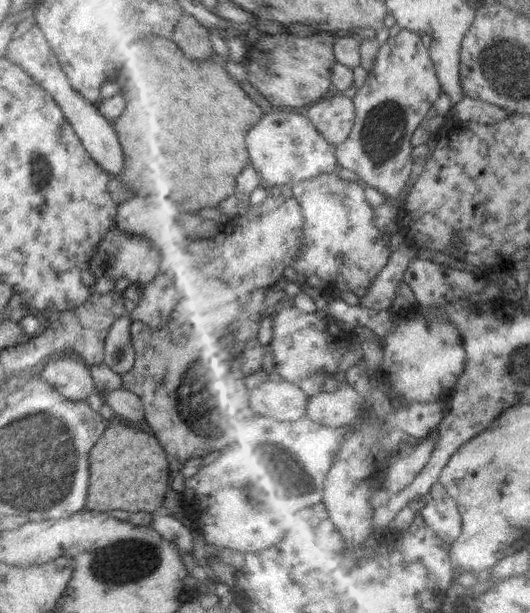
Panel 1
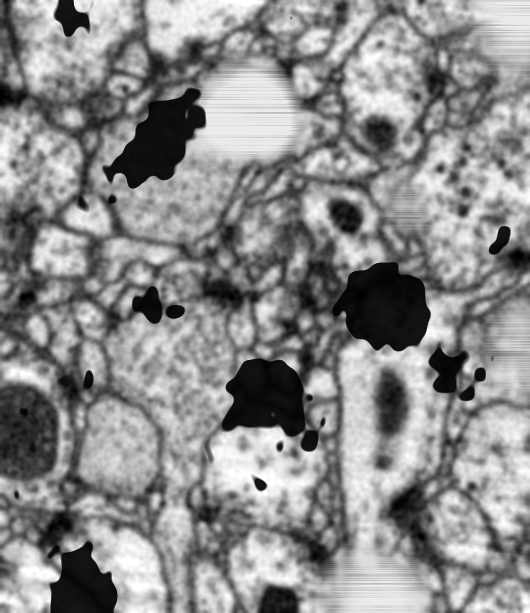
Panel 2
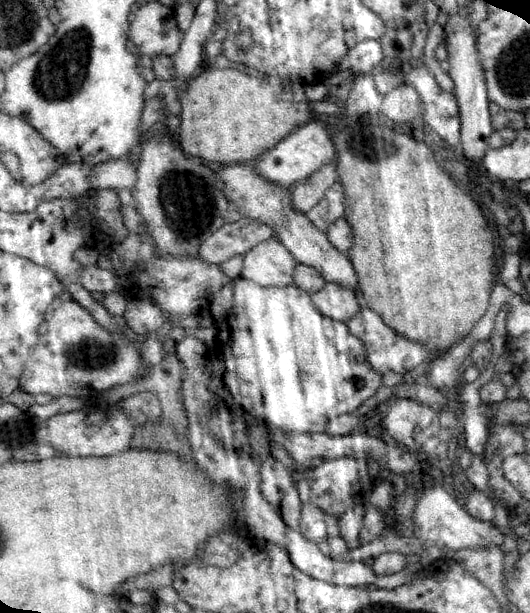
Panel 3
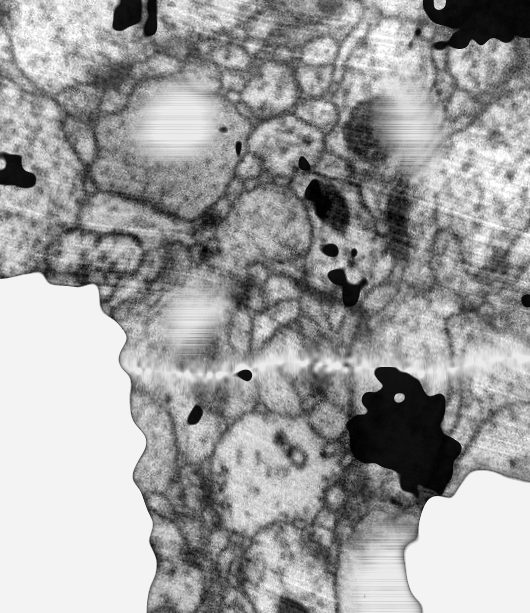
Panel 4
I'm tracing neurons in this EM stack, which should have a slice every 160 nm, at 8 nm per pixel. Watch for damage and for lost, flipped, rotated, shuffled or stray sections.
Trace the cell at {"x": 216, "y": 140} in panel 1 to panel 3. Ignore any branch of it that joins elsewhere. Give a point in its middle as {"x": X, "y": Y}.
{"x": 422, "y": 250}

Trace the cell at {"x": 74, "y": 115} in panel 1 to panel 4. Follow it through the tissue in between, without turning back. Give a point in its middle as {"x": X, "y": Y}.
{"x": 81, "y": 135}

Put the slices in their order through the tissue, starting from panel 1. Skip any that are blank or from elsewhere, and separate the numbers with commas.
1, 4, 2, 3

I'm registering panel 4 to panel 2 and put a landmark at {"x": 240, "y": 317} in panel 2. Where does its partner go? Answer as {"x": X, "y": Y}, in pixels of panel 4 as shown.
{"x": 229, "y": 303}

